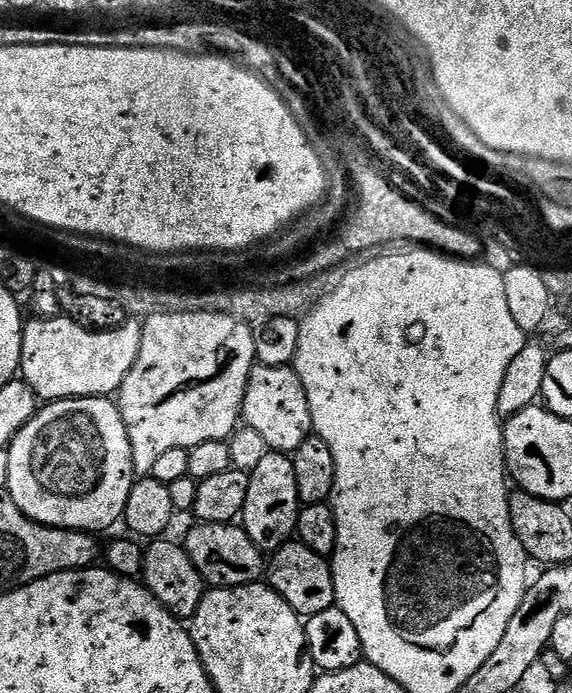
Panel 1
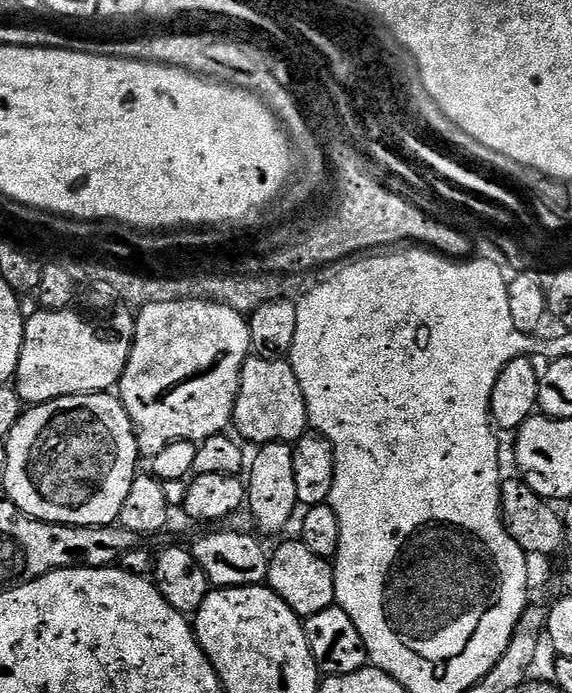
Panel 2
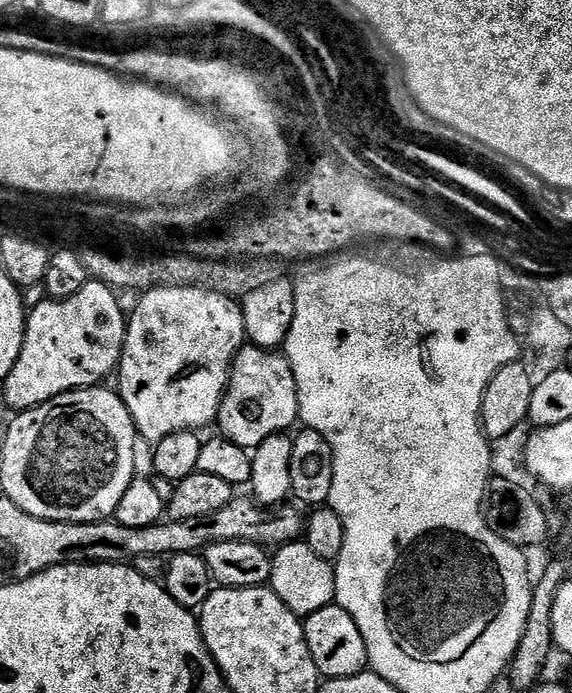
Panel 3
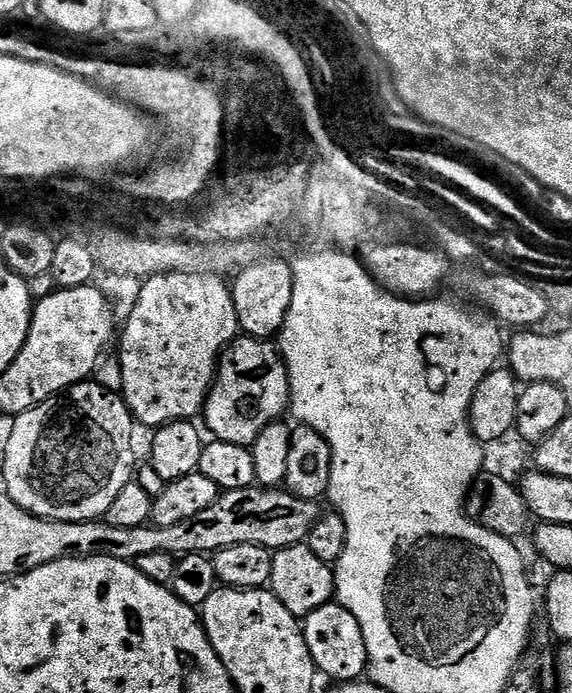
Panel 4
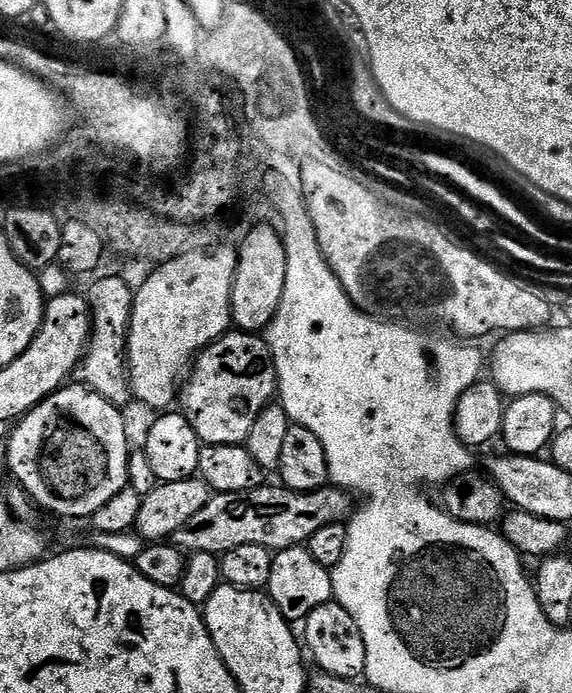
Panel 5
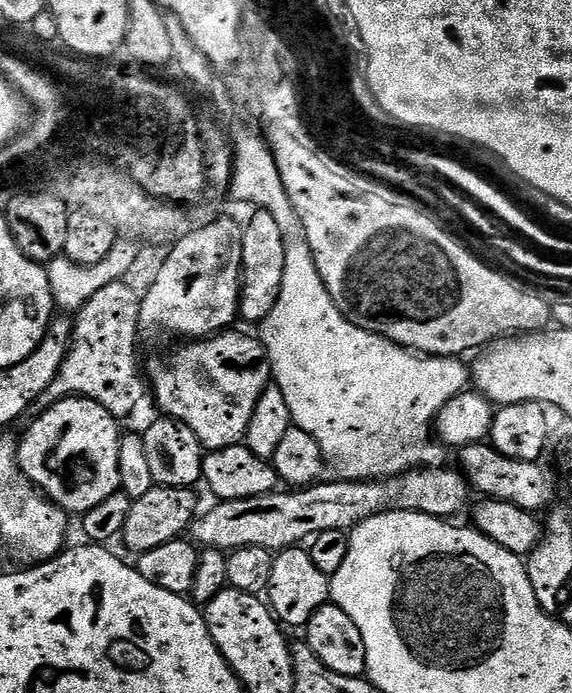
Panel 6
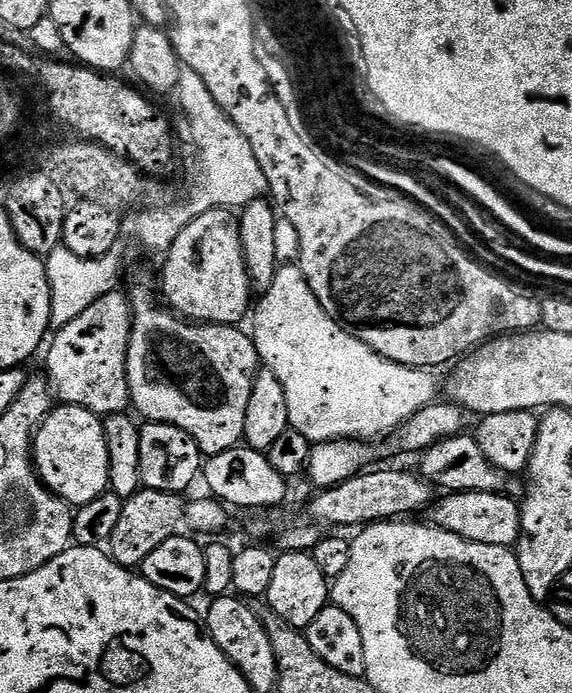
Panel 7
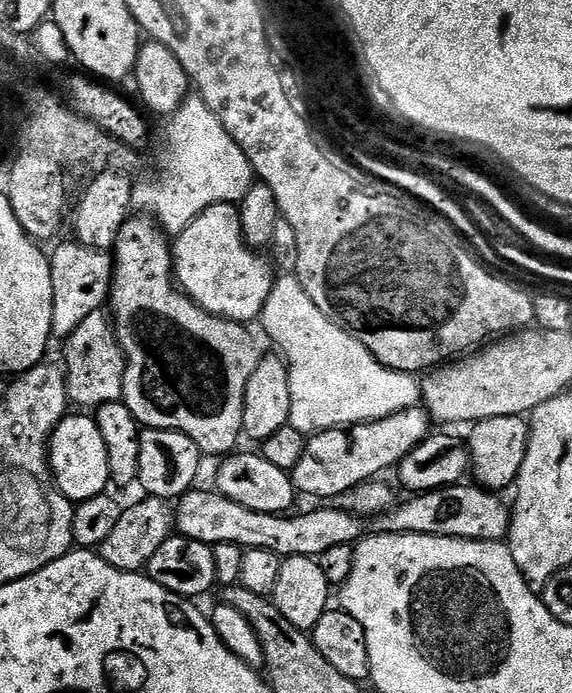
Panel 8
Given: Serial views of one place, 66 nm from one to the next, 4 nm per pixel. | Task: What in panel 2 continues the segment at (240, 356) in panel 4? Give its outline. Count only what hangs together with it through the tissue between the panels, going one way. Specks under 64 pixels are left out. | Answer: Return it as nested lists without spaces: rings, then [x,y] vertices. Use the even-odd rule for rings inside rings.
[[[263,354],[249,355],[242,366],[240,385],[236,394],[232,410],[232,424],[240,427],[240,432],[248,440],[253,440],[253,445],[261,444],[292,444],[302,438],[309,427],[308,411],[302,394],[302,386],[298,386],[298,378],[294,374],[291,363],[284,358],[269,358]]]

